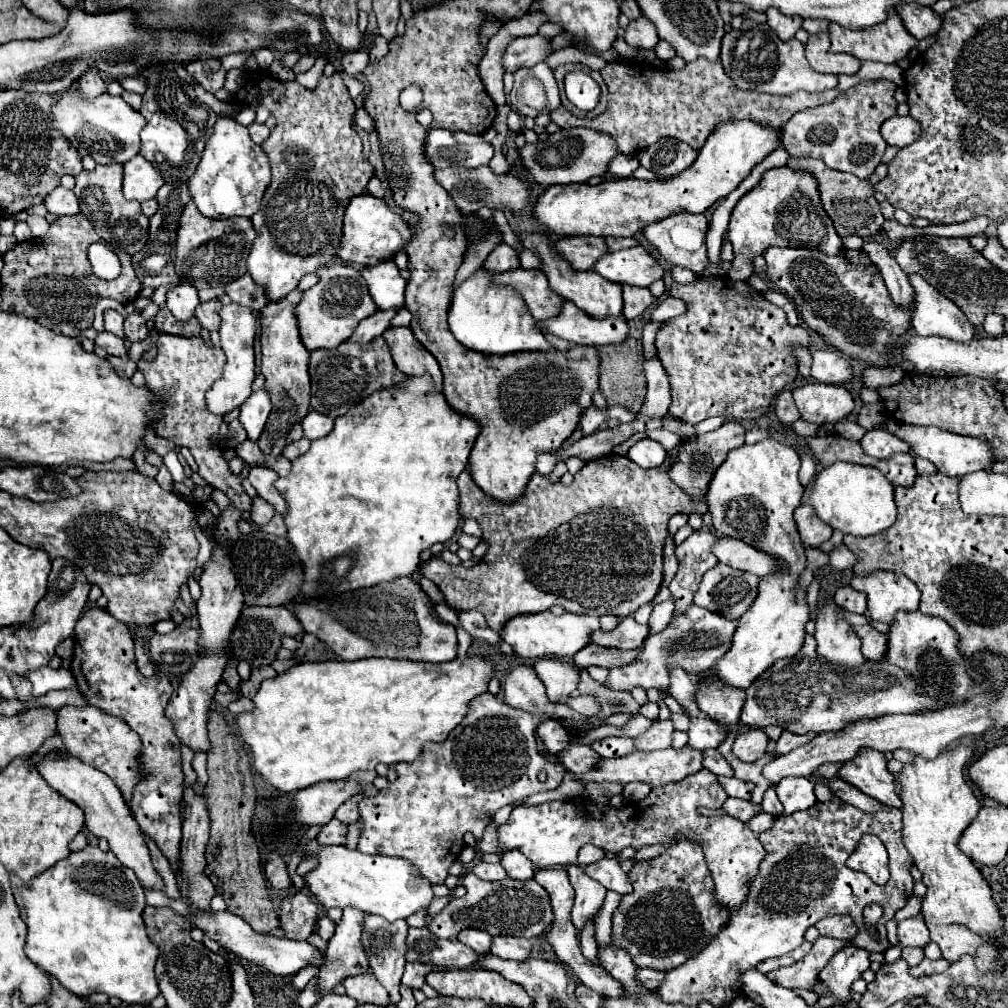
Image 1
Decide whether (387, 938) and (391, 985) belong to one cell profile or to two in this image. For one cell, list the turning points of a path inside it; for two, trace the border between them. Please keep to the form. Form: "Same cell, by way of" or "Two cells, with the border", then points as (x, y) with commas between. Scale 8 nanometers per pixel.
Same cell, by way of (390, 962)

